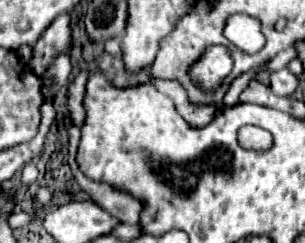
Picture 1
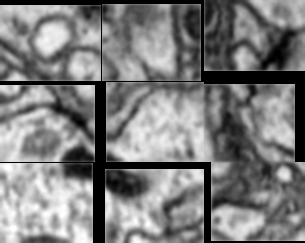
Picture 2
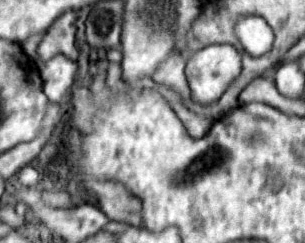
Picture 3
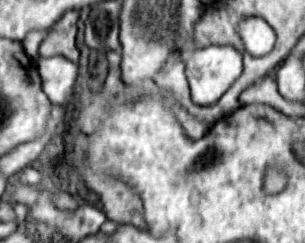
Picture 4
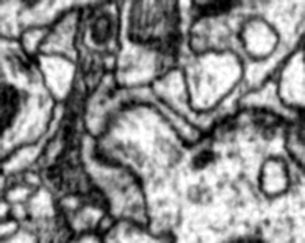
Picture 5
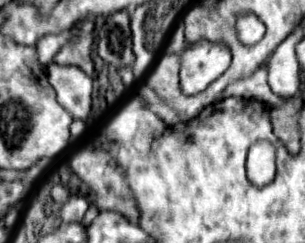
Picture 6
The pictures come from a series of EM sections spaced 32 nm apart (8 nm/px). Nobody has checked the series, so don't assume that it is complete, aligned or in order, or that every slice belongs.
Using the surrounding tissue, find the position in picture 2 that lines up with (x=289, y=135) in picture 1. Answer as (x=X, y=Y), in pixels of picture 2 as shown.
(x=7, y=140)

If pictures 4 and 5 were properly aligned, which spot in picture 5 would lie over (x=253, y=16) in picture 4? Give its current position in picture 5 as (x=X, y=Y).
(x=252, y=17)

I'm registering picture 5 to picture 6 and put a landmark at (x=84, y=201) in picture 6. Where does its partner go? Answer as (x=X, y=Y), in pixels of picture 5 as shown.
(x=100, y=210)

